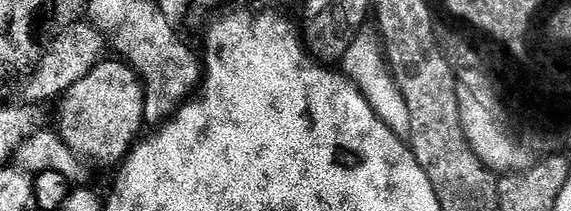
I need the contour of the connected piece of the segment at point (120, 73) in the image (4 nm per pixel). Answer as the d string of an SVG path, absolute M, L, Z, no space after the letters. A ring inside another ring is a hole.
M120 59L115 60L102 60L84 79L79 79L78 83L74 83L66 90L59 102L59 138L75 156L81 159L89 157L90 160L101 161L104 165L112 165L115 161L123 162L133 148L134 142L141 136L140 125L145 124L146 94L143 84L131 65ZM104 75L114 75L106 83L106 87Z

